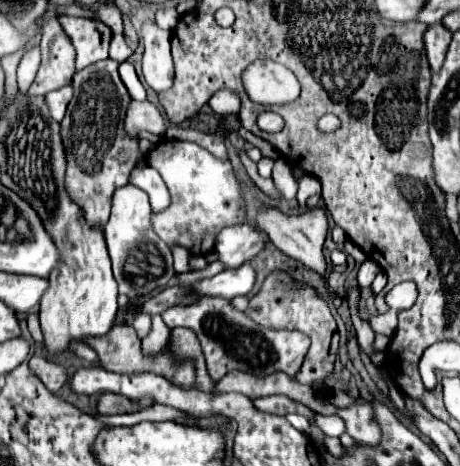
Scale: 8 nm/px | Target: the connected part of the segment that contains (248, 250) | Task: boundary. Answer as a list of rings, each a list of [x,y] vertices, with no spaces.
[[[248,223],[226,227],[220,231],[220,235],[216,239],[218,261],[226,269],[240,267],[242,263],[250,261],[260,251],[264,241],[266,241],[266,237],[258,231],[254,231]]]

